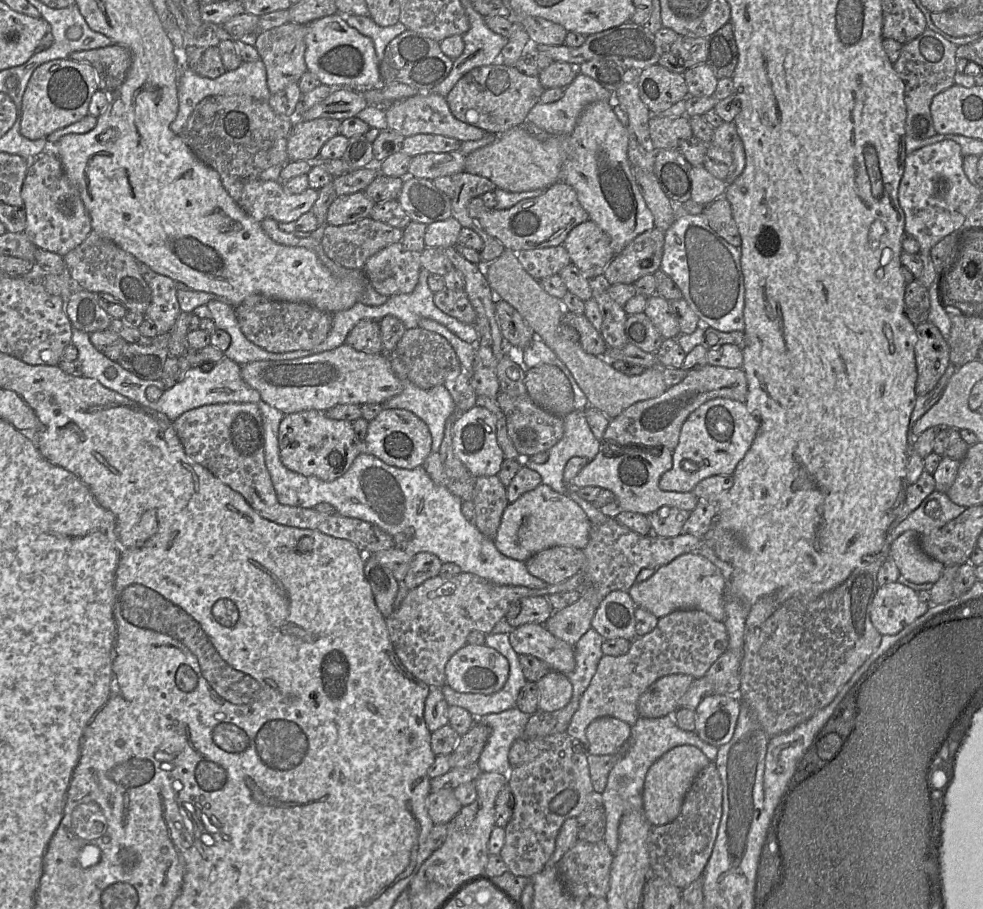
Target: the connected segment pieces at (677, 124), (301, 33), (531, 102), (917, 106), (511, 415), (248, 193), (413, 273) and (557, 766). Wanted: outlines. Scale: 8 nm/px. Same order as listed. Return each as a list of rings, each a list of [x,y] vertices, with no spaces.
[[[653,114],[649,119],[649,133],[656,150],[677,149],[680,140],[693,136],[689,118]]]
[[[292,22],[256,33],[255,47],[265,65],[267,86],[271,94],[283,90],[291,83],[298,82],[307,70],[305,63],[306,33],[306,25]]]
[[[499,62],[499,63],[495,63],[495,64],[491,64],[487,66],[477,67],[477,68],[472,69],[468,73],[466,73],[448,93],[448,95],[446,96],[446,100],[448,102],[448,105],[452,114],[458,120],[465,122],[467,124],[471,124],[478,128],[481,128],[485,130],[487,133],[501,135],[516,126],[520,126],[526,123],[527,114],[537,103],[539,103],[540,97],[545,90],[546,89],[540,83],[538,76],[534,77],[534,76],[525,75],[521,73],[515,66],[507,66],[503,64],[502,62]]]
[[[929,28],[912,41],[902,45],[899,58],[893,63],[893,68],[905,86],[906,136],[913,139],[926,139],[936,134],[930,105],[937,94],[955,84],[957,47]]]
[[[500,389],[496,399],[506,417],[508,435],[520,455],[547,452],[563,437],[564,419],[536,405],[528,394],[512,397]]]
[[[259,178],[245,184],[237,204],[258,222],[272,218],[278,223],[288,223],[309,212],[318,195],[319,192],[310,187],[302,193],[291,194],[280,180]]]
[[[401,242],[372,255],[362,272],[379,294],[391,297],[411,293],[418,284],[421,253],[407,250]]]
[[[565,732],[527,740],[528,749],[520,766],[510,770],[507,783],[511,788],[513,814],[506,825],[505,843],[500,856],[509,871],[531,878],[540,872],[555,851],[559,830],[568,818],[583,811],[593,785],[588,766],[588,752]]]

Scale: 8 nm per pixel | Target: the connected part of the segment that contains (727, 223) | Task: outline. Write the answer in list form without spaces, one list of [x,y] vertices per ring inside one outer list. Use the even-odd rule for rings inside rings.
[[[725,197],[718,198],[705,206],[702,215],[720,237],[735,247],[741,247],[742,241],[738,226],[732,216],[730,202]]]

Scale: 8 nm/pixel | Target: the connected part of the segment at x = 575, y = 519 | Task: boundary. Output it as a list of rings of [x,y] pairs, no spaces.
[[[542,483],[508,504],[494,541],[500,553],[525,562],[536,553],[551,547],[584,549],[588,544],[591,528],[587,515],[573,499]]]

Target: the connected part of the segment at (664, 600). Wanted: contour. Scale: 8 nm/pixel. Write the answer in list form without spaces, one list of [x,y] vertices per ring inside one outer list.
[[[696,551],[678,556],[656,569],[645,581],[635,582],[628,590],[637,607],[650,611],[657,618],[677,610],[701,610],[722,622],[726,617],[724,607],[726,593],[727,584],[719,568]]]

